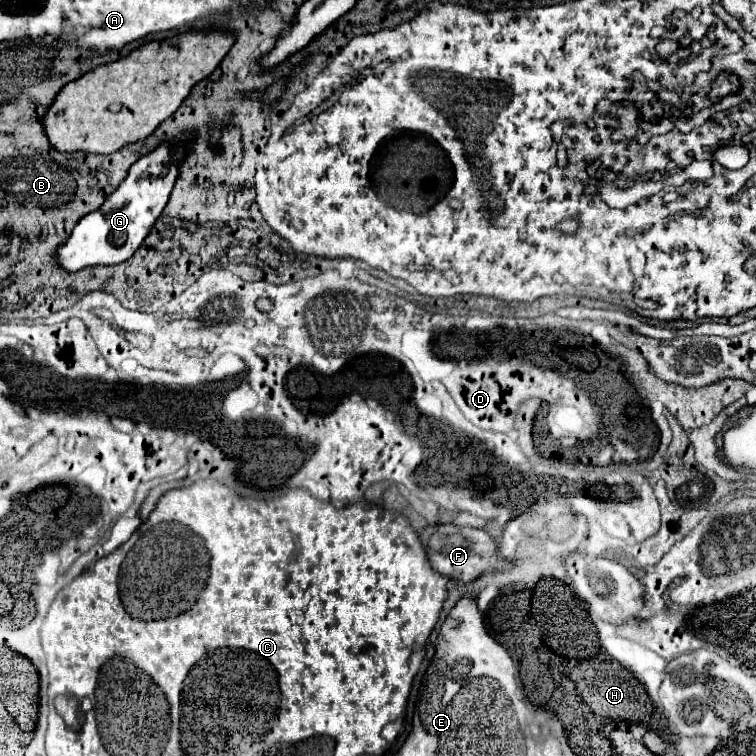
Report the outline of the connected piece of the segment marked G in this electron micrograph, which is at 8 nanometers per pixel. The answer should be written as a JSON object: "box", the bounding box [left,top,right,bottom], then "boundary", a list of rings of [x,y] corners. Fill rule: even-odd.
{"box":[54,145,182,273],"boundary":[[[162,145],[154,153],[136,161],[120,189],[104,201],[102,209],[80,219],[66,243],[54,251],[56,265],[68,273],[74,273],[94,265],[118,265],[132,257],[168,203],[172,185],[178,177],[178,161],[182,153],[182,145]]]}

